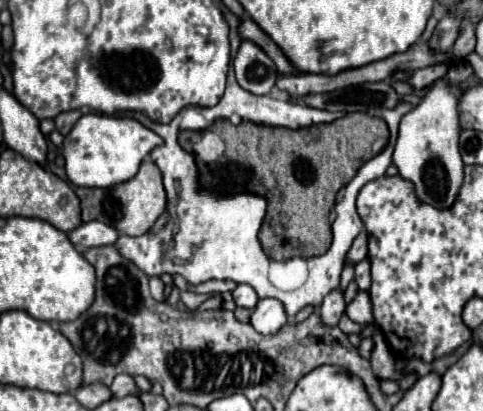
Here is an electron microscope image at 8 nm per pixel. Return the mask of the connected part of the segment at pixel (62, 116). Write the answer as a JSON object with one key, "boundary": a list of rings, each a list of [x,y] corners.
{"boundary":[[[65,111],[65,113],[59,113],[53,121],[55,121],[55,129],[65,135],[69,133],[69,129],[75,125],[77,117],[81,117],[81,111]]]}

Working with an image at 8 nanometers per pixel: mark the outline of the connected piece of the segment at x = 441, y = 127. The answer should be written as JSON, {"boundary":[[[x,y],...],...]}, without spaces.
{"boundary":[[[443,79],[435,81],[421,103],[409,111],[399,125],[399,137],[393,151],[393,165],[405,181],[413,183],[417,201],[429,203],[437,209],[449,209],[457,201],[463,185],[463,161],[459,155],[459,117],[457,117],[459,89],[447,85]]]}

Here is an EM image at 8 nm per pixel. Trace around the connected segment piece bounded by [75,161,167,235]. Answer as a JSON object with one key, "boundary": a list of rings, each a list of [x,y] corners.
{"boundary":[[[143,161],[137,175],[131,177],[125,183],[113,185],[109,189],[89,189],[89,187],[77,187],[77,197],[81,199],[83,209],[83,221],[101,221],[111,227],[115,227],[119,233],[125,235],[141,235],[151,229],[151,225],[157,221],[157,217],[165,211],[167,199],[165,189],[161,181],[161,171],[153,161]]]}

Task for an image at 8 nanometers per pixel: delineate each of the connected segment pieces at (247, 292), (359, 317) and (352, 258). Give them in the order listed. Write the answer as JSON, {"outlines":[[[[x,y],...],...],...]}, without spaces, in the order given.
{"outlines":[[[[239,285],[235,291],[233,291],[233,299],[239,307],[255,307],[259,297],[255,293],[255,289],[251,285]]],[[[359,291],[357,297],[347,305],[345,313],[349,315],[351,321],[355,321],[355,323],[359,323],[359,325],[369,325],[369,323],[373,323],[373,305],[371,305],[369,293]]],[[[361,231],[361,233],[357,235],[357,239],[353,241],[353,245],[351,245],[345,261],[357,265],[357,263],[359,263],[361,259],[365,259],[365,257],[367,257],[367,233]]]]}

